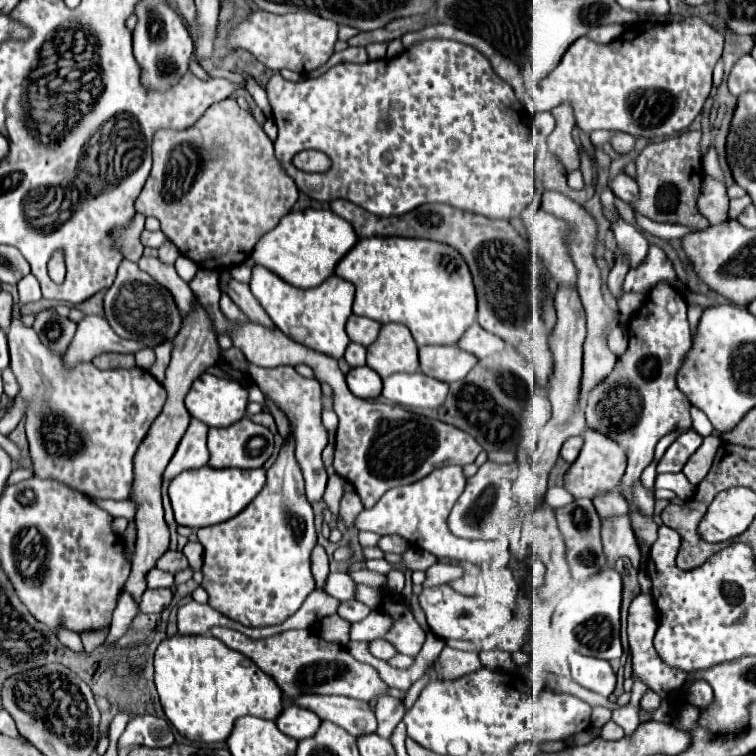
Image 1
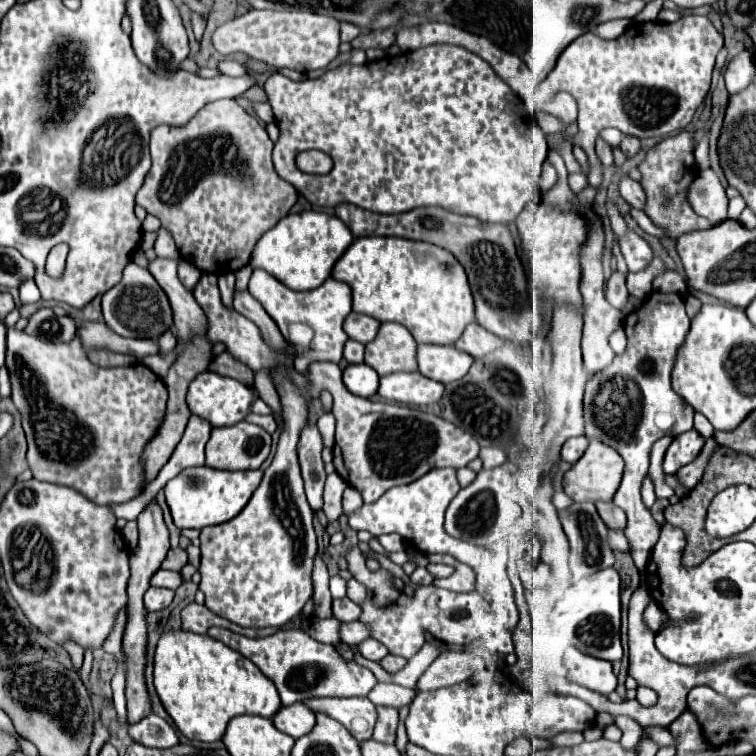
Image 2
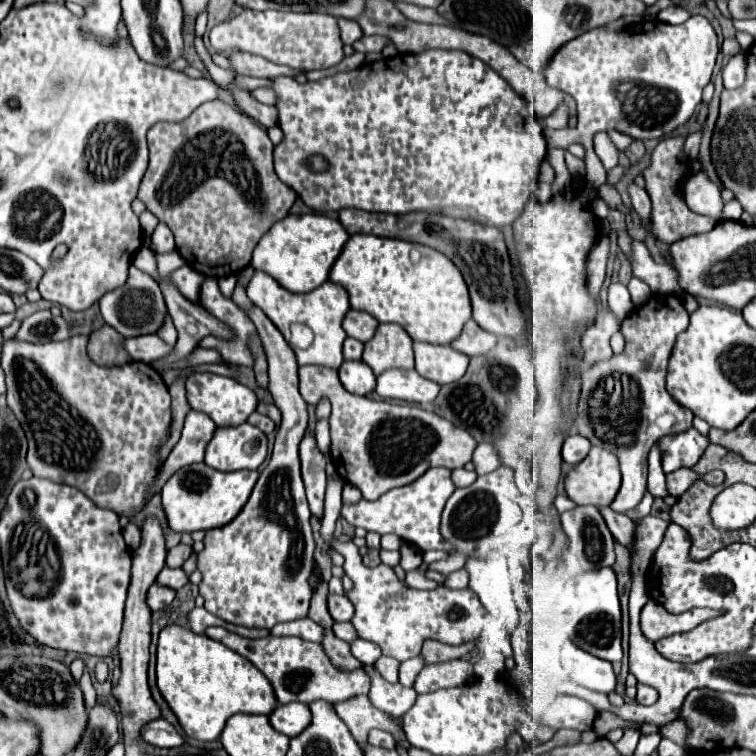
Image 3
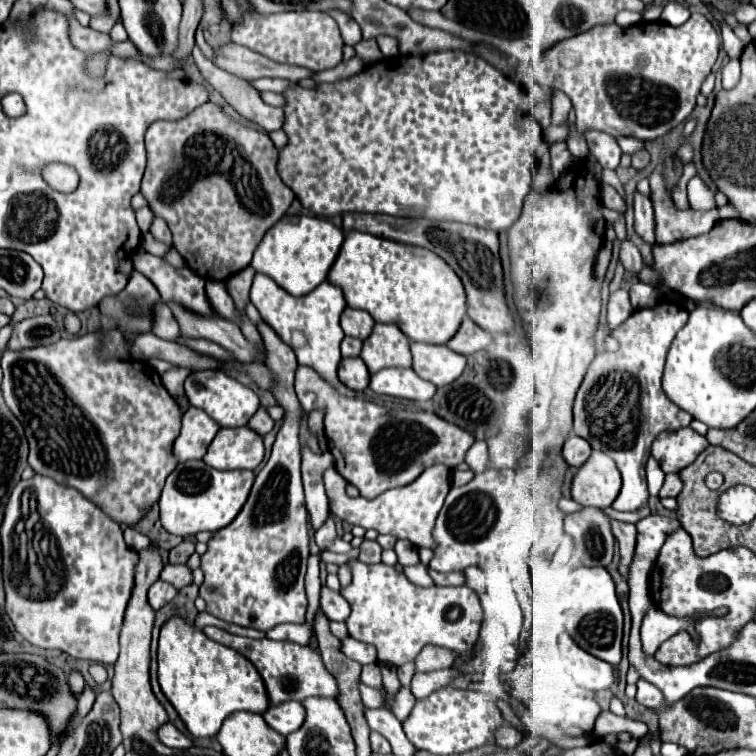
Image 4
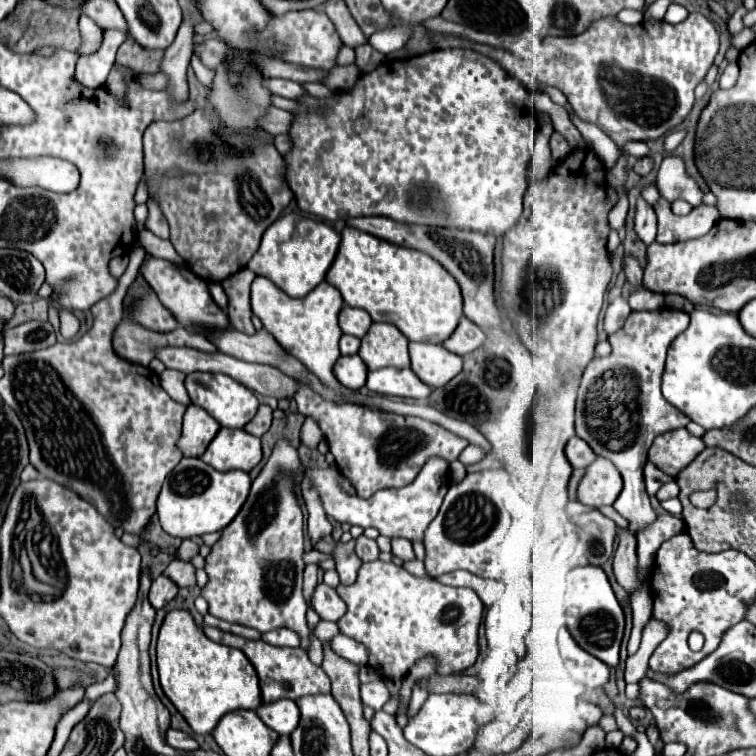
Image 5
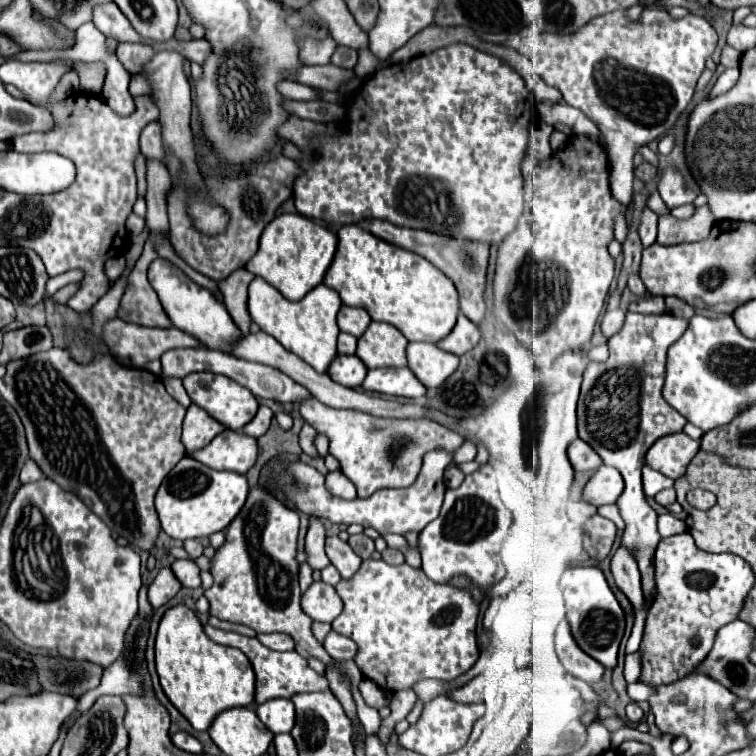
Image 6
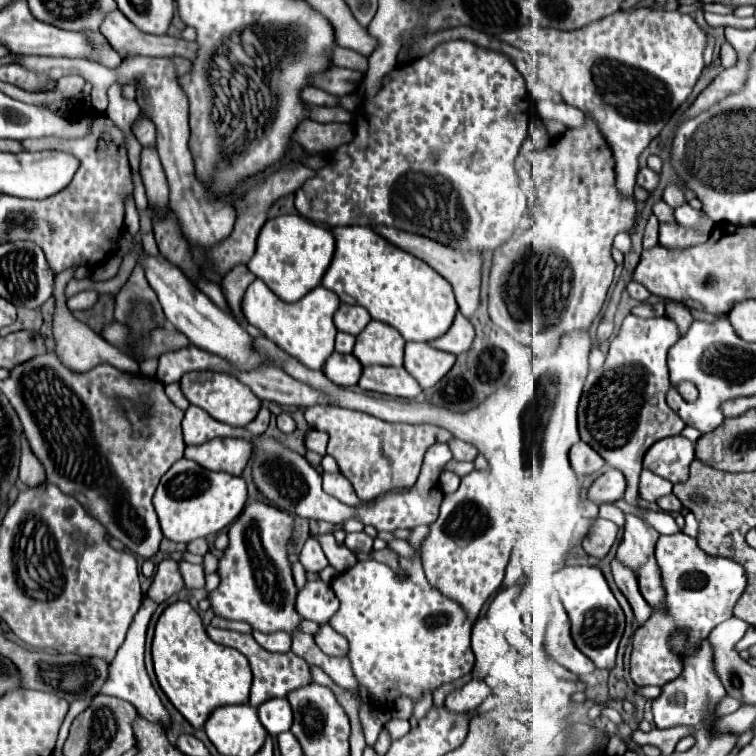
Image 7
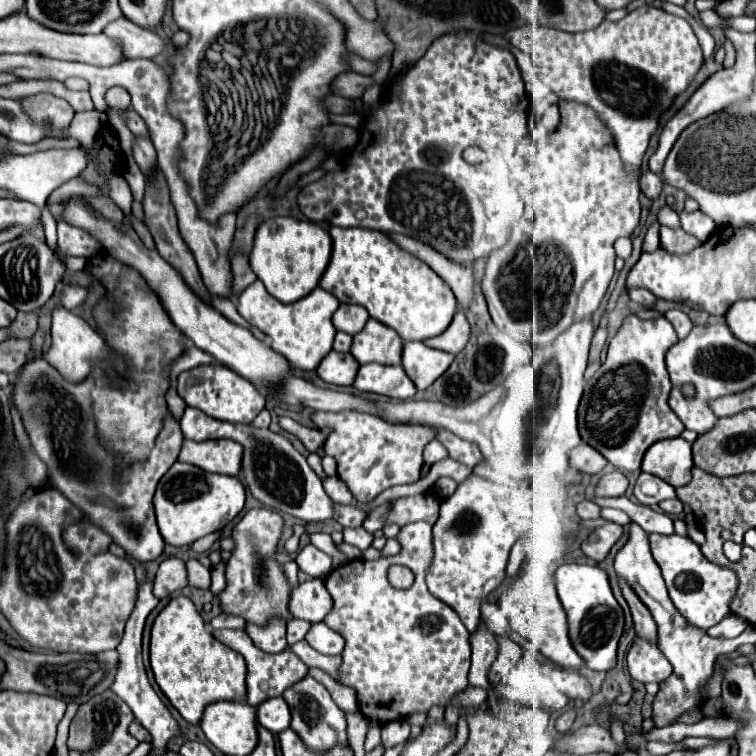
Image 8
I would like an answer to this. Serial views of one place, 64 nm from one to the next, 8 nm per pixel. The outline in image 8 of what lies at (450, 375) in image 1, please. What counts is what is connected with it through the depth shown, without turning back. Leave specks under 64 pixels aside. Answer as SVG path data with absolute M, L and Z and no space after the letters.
M404 342L402 368L418 390L426 390L436 378L440 378L452 360L452 354L428 348L422 342Z

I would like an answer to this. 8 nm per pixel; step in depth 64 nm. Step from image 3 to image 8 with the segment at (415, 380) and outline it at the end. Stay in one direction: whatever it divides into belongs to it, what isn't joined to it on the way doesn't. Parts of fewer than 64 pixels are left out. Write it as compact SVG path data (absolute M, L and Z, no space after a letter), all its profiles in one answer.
M364 364L358 368L358 374L352 386L358 392L380 394L394 400L408 400L416 394L416 386L406 376L402 366Z

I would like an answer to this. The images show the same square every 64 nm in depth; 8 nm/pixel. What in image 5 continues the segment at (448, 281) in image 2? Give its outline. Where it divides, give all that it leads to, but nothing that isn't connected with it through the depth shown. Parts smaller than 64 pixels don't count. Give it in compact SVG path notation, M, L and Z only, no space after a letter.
M352 226L342 230L340 248L326 282L340 290L348 306L366 310L374 322L394 324L412 342L442 344L462 318L460 286L434 258L418 250L394 246Z

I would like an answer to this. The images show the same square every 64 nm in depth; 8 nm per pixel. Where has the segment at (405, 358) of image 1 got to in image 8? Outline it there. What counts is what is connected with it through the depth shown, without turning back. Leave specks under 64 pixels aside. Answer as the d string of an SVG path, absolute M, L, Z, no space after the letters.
M370 318L362 332L358 332L352 340L350 354L358 360L358 364L378 362L378 364L400 364L404 340L382 322Z

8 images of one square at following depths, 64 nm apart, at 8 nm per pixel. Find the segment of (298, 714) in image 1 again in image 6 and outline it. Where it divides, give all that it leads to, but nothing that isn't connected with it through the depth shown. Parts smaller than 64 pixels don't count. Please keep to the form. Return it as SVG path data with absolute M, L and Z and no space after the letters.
M276 698L256 708L258 718L272 734L290 732L294 728L294 704L286 698Z

